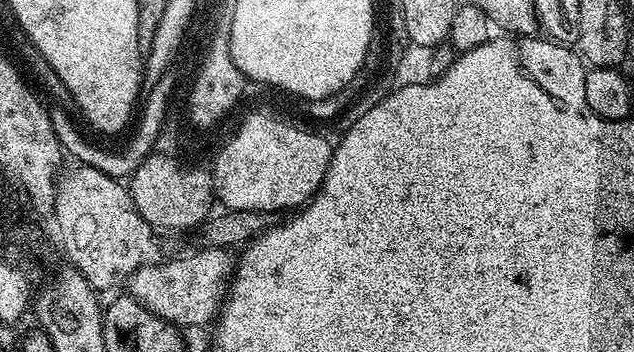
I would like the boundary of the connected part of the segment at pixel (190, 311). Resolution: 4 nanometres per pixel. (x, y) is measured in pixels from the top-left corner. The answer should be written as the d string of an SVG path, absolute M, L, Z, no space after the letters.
M213 246L198 250L187 257L167 259L137 269L127 281L130 296L170 324L178 327L206 326L207 321L218 314L224 300L233 270L233 257L228 250Z

